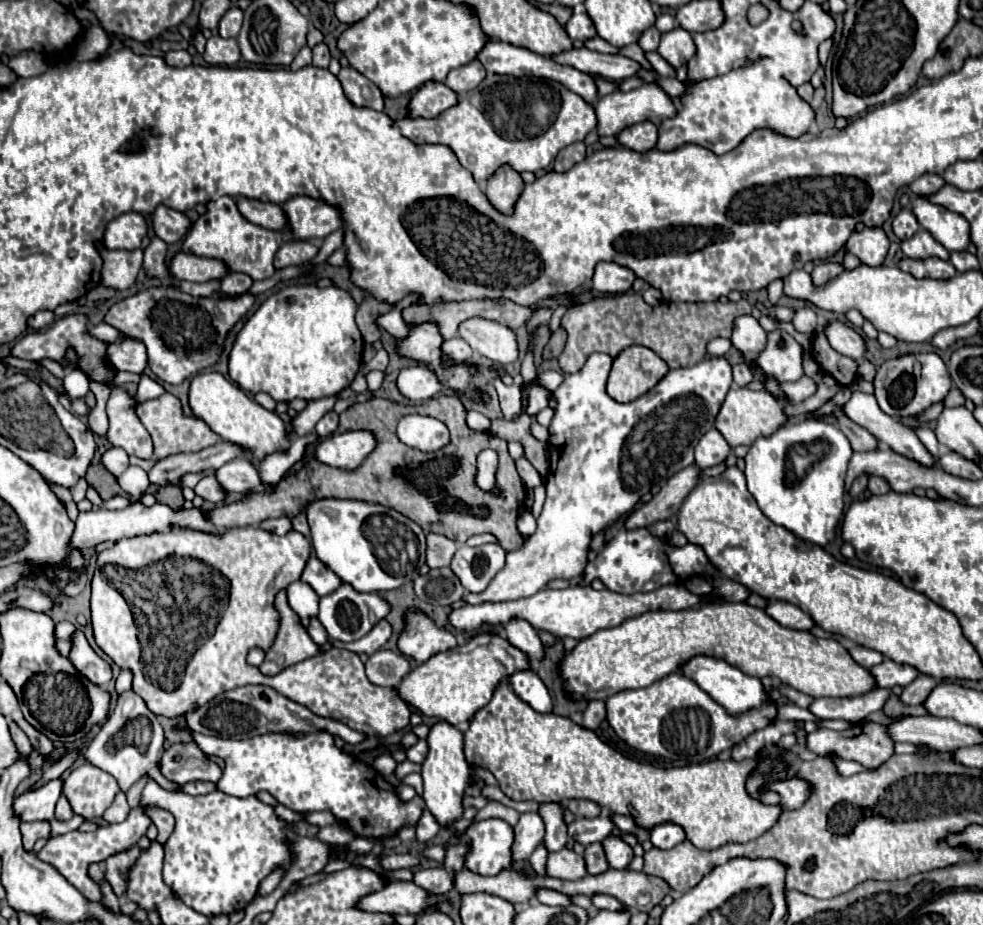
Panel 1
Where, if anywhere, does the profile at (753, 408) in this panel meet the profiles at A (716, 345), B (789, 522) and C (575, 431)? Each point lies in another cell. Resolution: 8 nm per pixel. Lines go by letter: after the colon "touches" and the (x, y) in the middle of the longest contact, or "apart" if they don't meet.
A: apart
B: touches (765, 436)
C: touches (721, 405)

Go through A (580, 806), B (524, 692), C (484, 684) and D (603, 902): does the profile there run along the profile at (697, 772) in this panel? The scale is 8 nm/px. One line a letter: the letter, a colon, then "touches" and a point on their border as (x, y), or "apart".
A: touches (587, 799)
B: touches (525, 701)
C: touches (490, 698)
D: apart

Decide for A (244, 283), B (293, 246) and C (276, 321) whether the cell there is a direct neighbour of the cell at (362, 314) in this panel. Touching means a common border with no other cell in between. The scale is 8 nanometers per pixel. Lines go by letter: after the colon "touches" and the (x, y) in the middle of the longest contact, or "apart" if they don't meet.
A: apart
B: apart
C: touches (358, 326)

